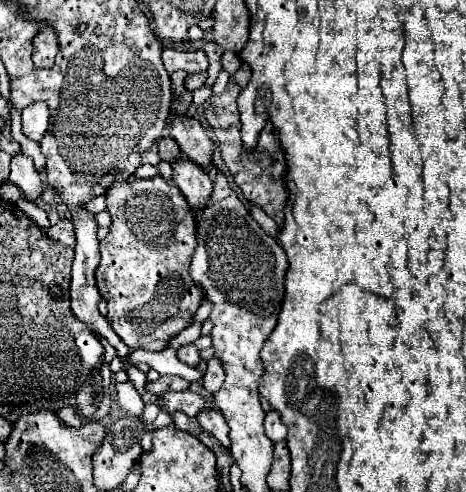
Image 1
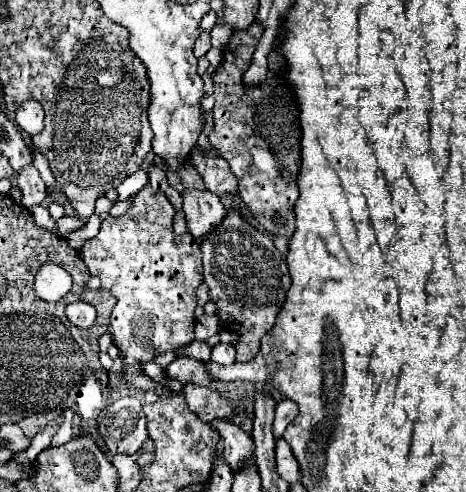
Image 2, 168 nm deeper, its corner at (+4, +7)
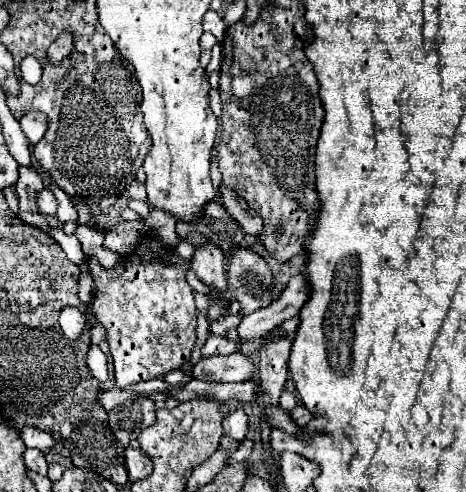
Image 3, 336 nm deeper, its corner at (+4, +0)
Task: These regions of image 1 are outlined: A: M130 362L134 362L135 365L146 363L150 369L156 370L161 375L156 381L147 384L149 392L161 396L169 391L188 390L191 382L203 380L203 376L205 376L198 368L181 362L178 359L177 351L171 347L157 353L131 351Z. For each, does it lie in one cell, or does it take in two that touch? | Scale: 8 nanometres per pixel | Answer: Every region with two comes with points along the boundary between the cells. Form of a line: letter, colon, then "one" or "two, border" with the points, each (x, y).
A: two, border (161, 375), (178, 375), (190, 382)

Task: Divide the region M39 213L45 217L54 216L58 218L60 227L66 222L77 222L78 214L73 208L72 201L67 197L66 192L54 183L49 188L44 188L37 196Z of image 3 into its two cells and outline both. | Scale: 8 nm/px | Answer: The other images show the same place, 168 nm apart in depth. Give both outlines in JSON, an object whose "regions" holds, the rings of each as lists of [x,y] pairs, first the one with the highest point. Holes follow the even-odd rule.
{"regions":[[[[54,183],[49,184],[49,189],[54,192],[58,201],[56,218],[58,218],[58,222],[60,222],[60,227],[64,226],[66,222],[77,222],[77,211],[73,208],[72,201],[67,197],[66,192]]],[[[44,188],[37,196],[39,213],[45,217],[56,217],[58,201],[56,195],[49,188]]]]}

